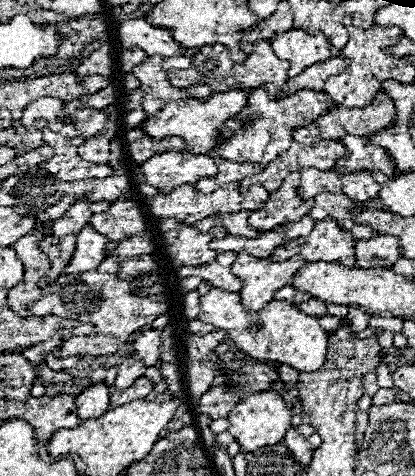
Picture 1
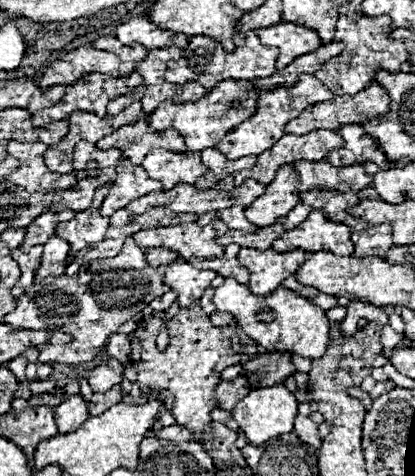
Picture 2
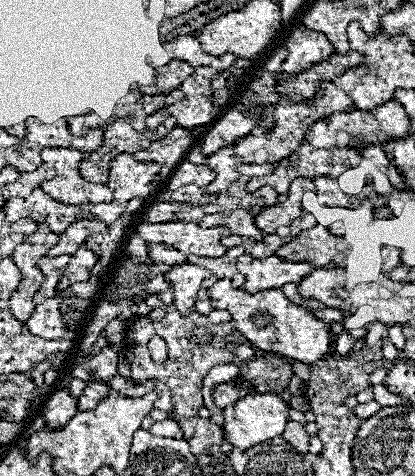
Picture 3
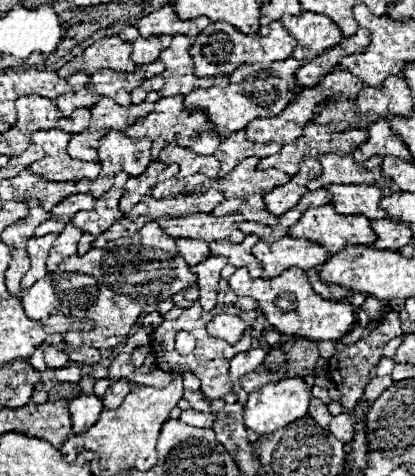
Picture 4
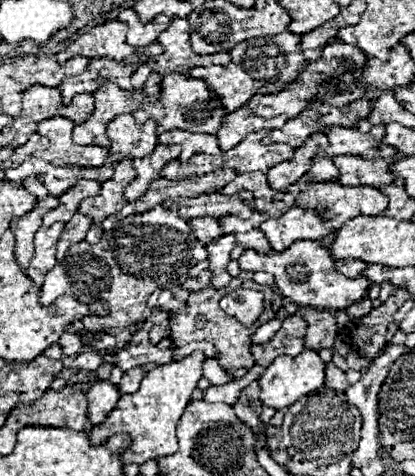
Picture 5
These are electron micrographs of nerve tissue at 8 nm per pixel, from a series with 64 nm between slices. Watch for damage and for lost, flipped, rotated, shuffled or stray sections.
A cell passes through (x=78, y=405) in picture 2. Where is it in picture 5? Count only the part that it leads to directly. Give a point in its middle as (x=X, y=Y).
(x=103, y=396)

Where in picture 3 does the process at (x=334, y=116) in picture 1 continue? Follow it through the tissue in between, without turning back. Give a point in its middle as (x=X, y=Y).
(x=355, y=128)

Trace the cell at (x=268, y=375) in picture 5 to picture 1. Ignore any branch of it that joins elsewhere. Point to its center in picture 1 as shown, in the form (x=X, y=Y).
(x=261, y=420)

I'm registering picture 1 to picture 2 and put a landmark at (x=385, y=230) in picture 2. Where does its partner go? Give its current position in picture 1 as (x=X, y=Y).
(x=393, y=246)

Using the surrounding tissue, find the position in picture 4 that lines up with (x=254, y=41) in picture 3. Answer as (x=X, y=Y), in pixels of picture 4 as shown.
(x=223, y=3)

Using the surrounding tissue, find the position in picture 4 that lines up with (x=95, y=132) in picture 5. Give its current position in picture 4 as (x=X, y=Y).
(x=94, y=149)

